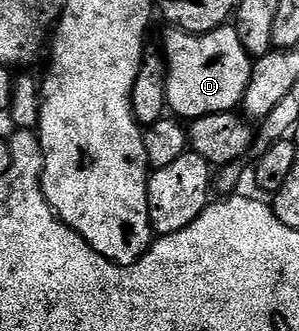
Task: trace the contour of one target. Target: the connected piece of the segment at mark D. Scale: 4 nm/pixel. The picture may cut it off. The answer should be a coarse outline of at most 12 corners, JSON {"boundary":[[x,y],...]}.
{"boundary":[[236,27],[169,30],[167,108],[232,112],[253,60]]}

